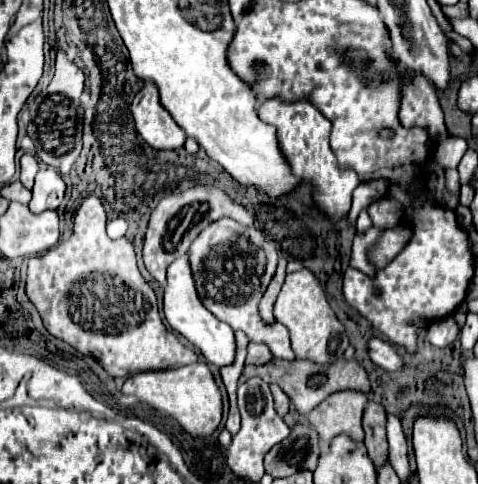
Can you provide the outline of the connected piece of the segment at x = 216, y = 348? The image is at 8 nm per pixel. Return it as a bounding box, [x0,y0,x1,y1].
[164,256,234,366]

